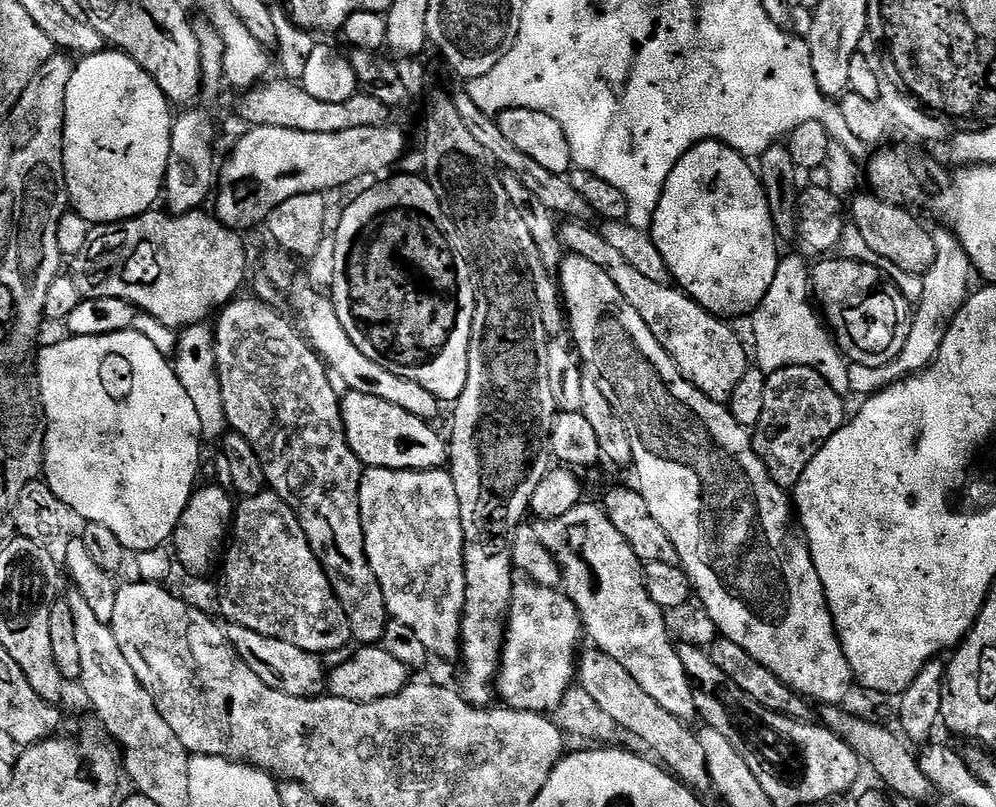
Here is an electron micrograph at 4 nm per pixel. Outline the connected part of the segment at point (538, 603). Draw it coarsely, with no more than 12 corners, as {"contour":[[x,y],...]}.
{"contour":[[512,585],[494,692],[552,714],[573,691],[584,625],[563,591]]}

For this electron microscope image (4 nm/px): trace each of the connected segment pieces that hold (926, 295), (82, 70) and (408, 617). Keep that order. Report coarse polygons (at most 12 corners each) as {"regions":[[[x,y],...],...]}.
{"regions":[[[854,226],[843,259],[874,264],[916,306],[896,382],[936,359],[974,269],[951,229],[932,235],[934,264],[922,279],[870,250]],[[119,50],[66,86],[74,211],[119,225],[162,196],[173,105]],[[368,468],[364,553],[393,621],[461,655],[451,471]]]}

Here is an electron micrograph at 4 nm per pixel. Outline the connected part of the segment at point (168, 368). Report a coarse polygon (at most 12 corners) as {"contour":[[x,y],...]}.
{"contour":[[136,331],[38,352],[43,479],[132,554],[198,487],[198,410]]}

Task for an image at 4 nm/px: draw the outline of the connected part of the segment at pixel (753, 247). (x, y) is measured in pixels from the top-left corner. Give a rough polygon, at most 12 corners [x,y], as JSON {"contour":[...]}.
{"contour":[[717,140],[670,170],[651,238],[721,318],[782,259],[757,169]]}

